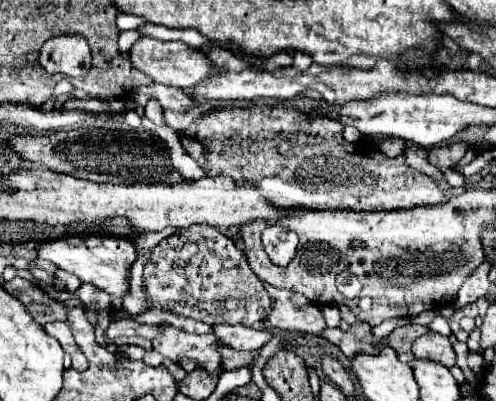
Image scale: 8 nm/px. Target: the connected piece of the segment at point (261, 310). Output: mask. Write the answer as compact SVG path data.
M206 223L192 225L188 229L182 229L180 235L170 235L164 241L160 241L152 249L152 253L144 265L142 281L144 281L148 309L156 307L156 309L184 315L184 317L190 317L190 319L196 319L196 321L202 321L208 325L240 323L240 325L250 327L258 321L264 321L272 313L272 305L274 305L272 297L262 287L260 277L250 269L244 251L238 249L230 237L222 235L216 227L206 225Z

